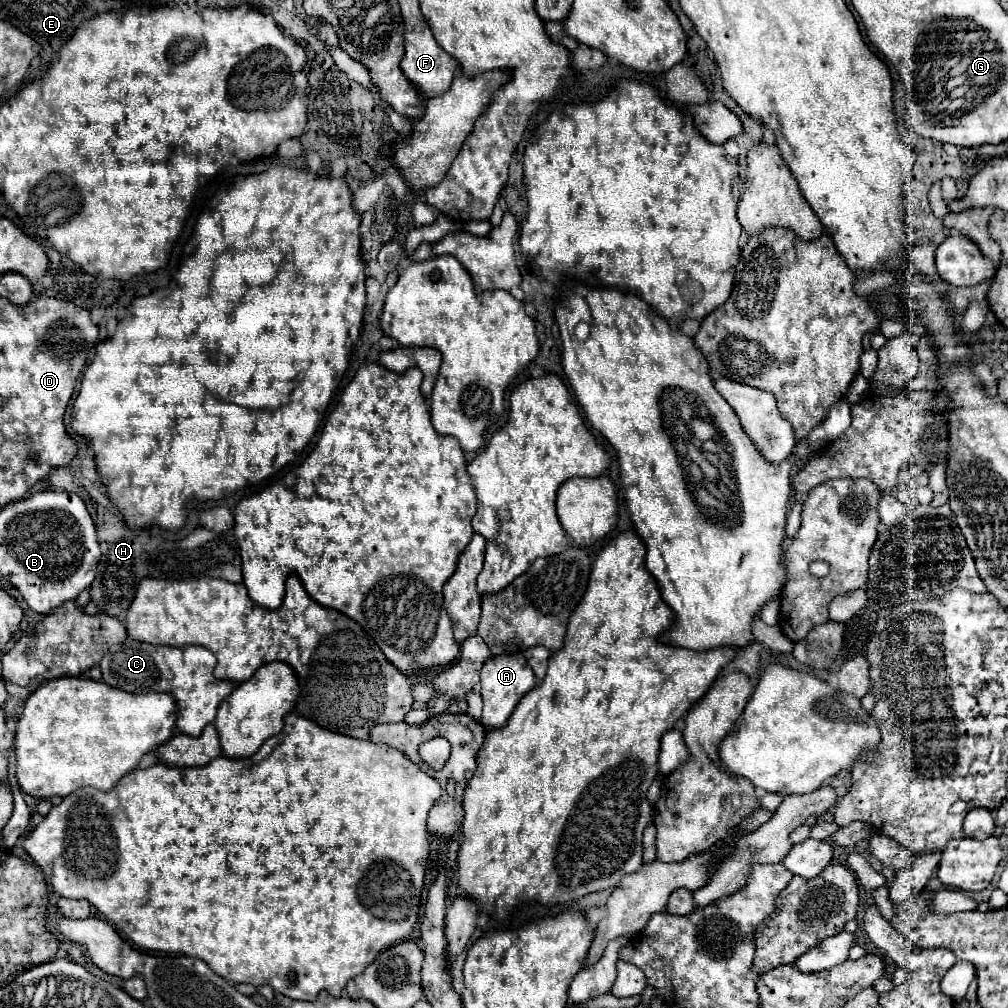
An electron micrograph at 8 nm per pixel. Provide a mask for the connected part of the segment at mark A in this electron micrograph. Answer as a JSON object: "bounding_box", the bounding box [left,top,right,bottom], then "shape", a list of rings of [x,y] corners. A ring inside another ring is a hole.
{"bounding_box":[481,653,537,727],"shape":[[[521,653],[515,655],[495,655],[489,657],[481,667],[481,697],[483,697],[483,717],[481,723],[487,727],[503,727],[511,713],[515,711],[519,699],[537,685],[531,667],[525,663]]]}

